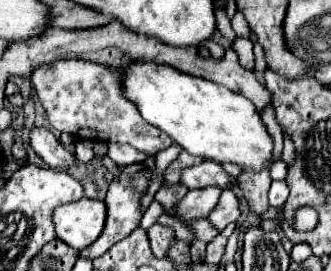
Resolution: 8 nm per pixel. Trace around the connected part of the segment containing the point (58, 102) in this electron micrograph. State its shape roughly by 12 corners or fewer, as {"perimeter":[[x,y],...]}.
{"perimeter":[[84,60],[30,80],[52,128],[130,144],[172,144],[126,100],[120,72]]}

